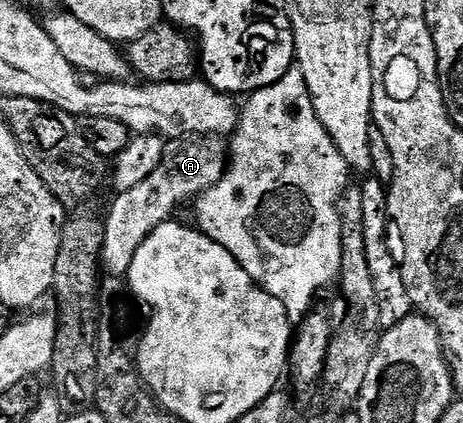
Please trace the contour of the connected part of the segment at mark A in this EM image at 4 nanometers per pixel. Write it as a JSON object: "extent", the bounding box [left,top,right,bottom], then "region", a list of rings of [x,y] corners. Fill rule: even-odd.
{"extent":[101,136,229,276],"region":[[[188,136],[166,143],[163,158],[157,169],[137,188],[129,188],[118,195],[105,217],[101,262],[119,276],[126,275],[137,248],[161,223],[168,221],[182,202],[198,199],[217,182],[227,170],[229,146],[219,136]]]}

